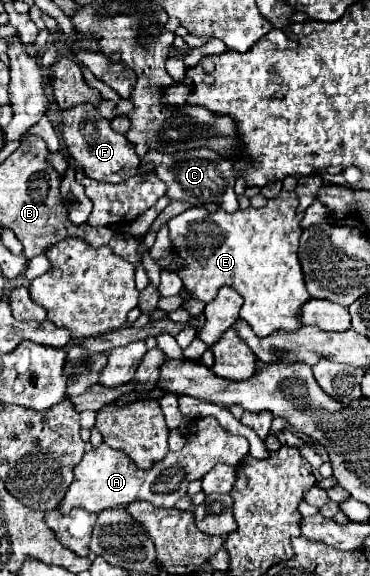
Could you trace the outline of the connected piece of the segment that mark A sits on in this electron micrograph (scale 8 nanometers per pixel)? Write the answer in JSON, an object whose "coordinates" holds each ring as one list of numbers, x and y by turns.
{"coordinates":[[205,417,195,421,195,431,187,437,187,443,181,451,169,451,161,463,143,471,119,449,111,449,105,443,87,451,81,463,73,469,73,483,69,485,63,501,59,503,61,513,69,513,73,507,81,507,93,513,101,513,105,509,129,505,133,501,147,501,155,507,171,509,175,503,187,495,187,485,195,479,201,479,213,465,237,465,249,453,249,441,245,437,237,437,227,433,215,417]]}

